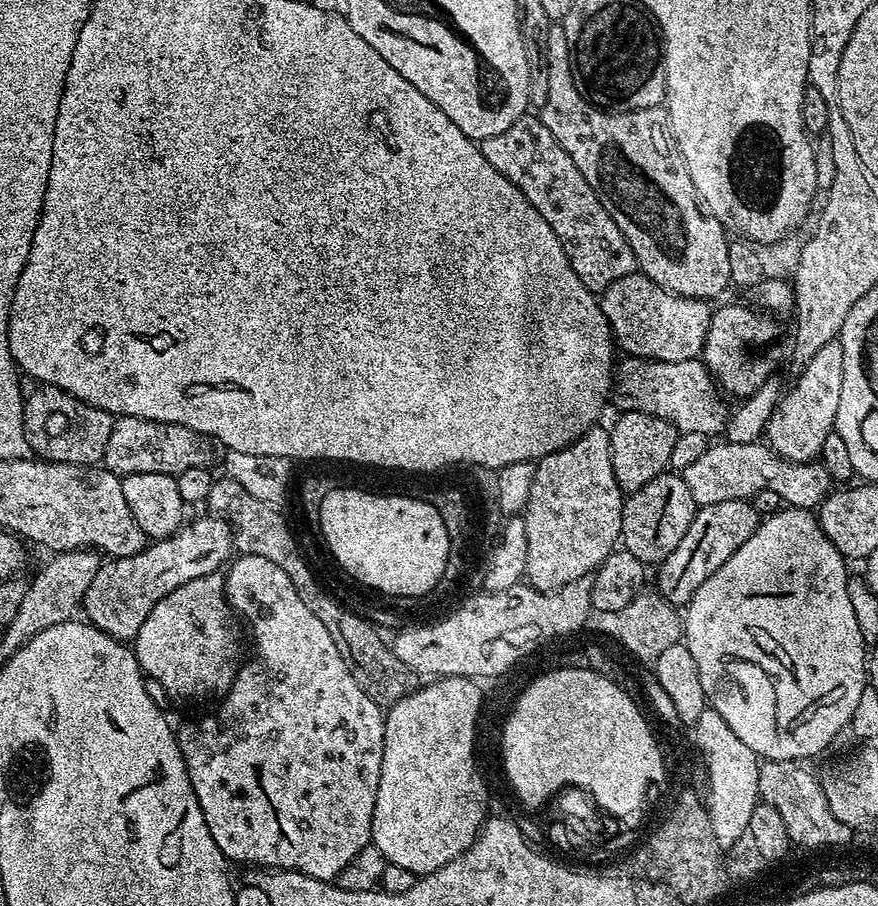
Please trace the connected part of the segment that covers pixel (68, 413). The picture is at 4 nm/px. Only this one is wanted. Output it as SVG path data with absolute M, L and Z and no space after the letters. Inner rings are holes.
M36 386L24 401L22 432L28 435L28 444L36 451L33 453L54 464L99 465L106 454L113 423L112 413L83 404L63 388Z

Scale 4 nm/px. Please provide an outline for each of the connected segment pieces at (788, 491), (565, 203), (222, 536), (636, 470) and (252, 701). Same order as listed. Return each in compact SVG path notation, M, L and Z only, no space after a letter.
M742 442L709 443L706 454L702 454L690 466L682 470L690 494L694 494L697 505L717 504L727 500L756 498L759 492L773 492L785 505L793 508L815 509L830 492L828 471L819 462L800 463L785 460L773 452L767 443Z
M525 114L502 134L479 141L480 153L498 174L505 176L520 193L546 218L550 230L558 234L562 250L578 278L594 294L603 294L618 278L637 271L634 250L626 242L622 230L606 214L590 182L582 178L582 170L574 166L574 158L558 146L554 134L546 130L539 115Z
M207 515L198 517L193 524L185 523L173 536L149 543L138 554L118 556L101 563L82 601L87 623L116 640L135 641L138 630L142 630L142 622L146 622L150 610L154 610L166 594L194 578L220 572L233 555L234 533L224 517Z
M626 412L617 417L616 425L608 432L610 458L620 491L627 494L634 490L642 490L642 486L646 486L650 478L669 467L670 450L674 450L678 433L670 422L654 418L645 412Z
M237 555L235 559L227 565L226 575L224 576L224 592L228 595L228 602L232 605L237 613L244 615L246 623L252 627L252 640L256 643L256 657L239 665L236 669L236 678L227 692L223 693L220 709L213 716L204 716L197 724L184 724L178 728L178 739L180 741L180 753L184 755L184 765L188 767L188 777L194 786L194 794L198 798L198 806L202 810L202 814L206 818L206 826L210 830L210 838L214 838L214 842L218 842L218 850L222 850L225 861L233 862L237 860L240 864L248 864L244 866L259 866L264 870L275 870L277 868L294 868L298 872L305 872L311 876L316 876L319 880L331 881L337 874L352 861L363 848L369 844L372 839L372 819L374 818L374 806L376 805L376 795L378 794L378 782L382 774L382 754L384 753L384 717L381 705L376 704L362 690L362 686L358 686L358 682L354 682L354 674L352 669L346 666L346 662L342 658L342 654L338 654L338 646L334 642L334 638L330 638L330 634L326 631L326 626L322 626L322 622L318 622L318 618L314 618L314 610L306 610L306 602L302 602L302 598L298 598L298 590L294 590L294 582L290 582L290 578L286 578L286 570L281 570L279 566L274 566L274 562L270 562L270 558L262 558L261 556L245 556Z

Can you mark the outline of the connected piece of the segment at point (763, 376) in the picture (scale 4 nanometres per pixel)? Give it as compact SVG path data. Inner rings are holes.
M728 304L720 309L717 307L712 313L710 330L706 334L702 359L708 371L714 374L717 385L726 392L728 388L729 397L730 395L738 396L737 398L752 396L768 378L774 375L777 371L776 363L780 360L780 324L776 321L779 319L767 311L757 311L755 307L749 307L744 304Z

